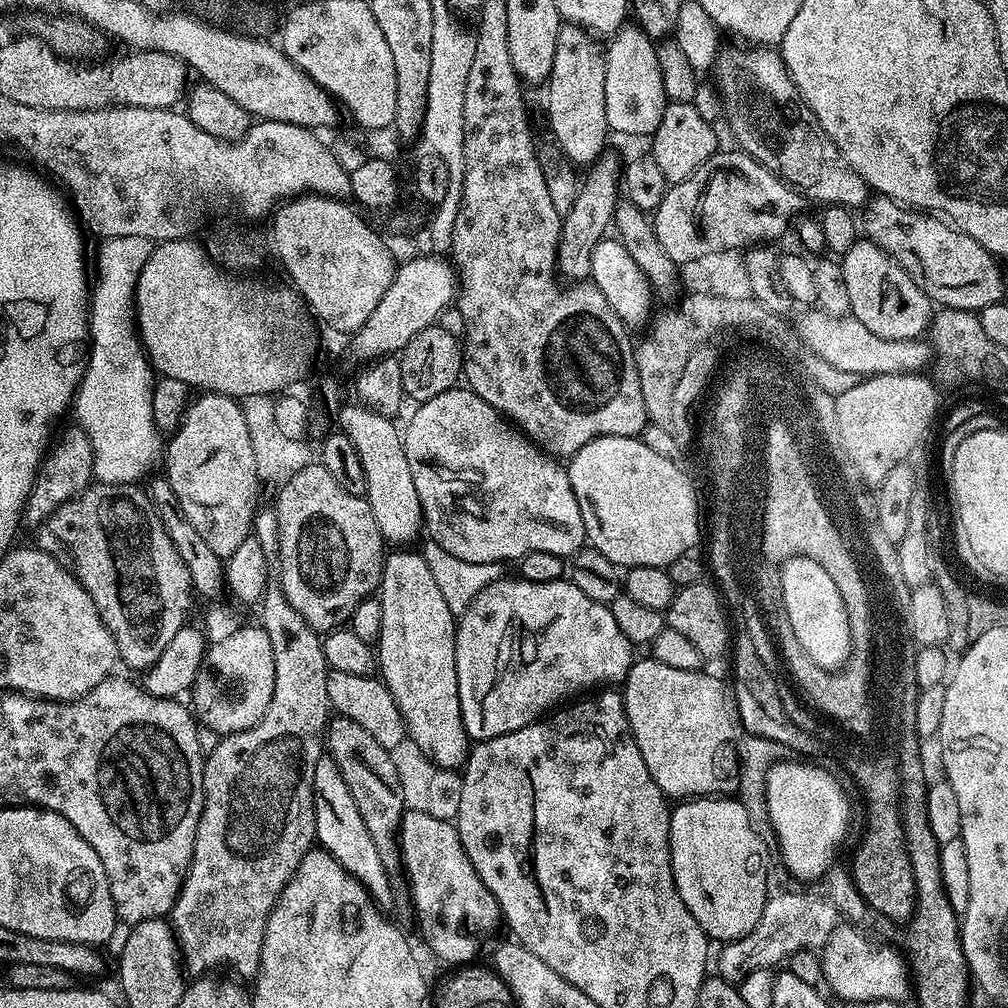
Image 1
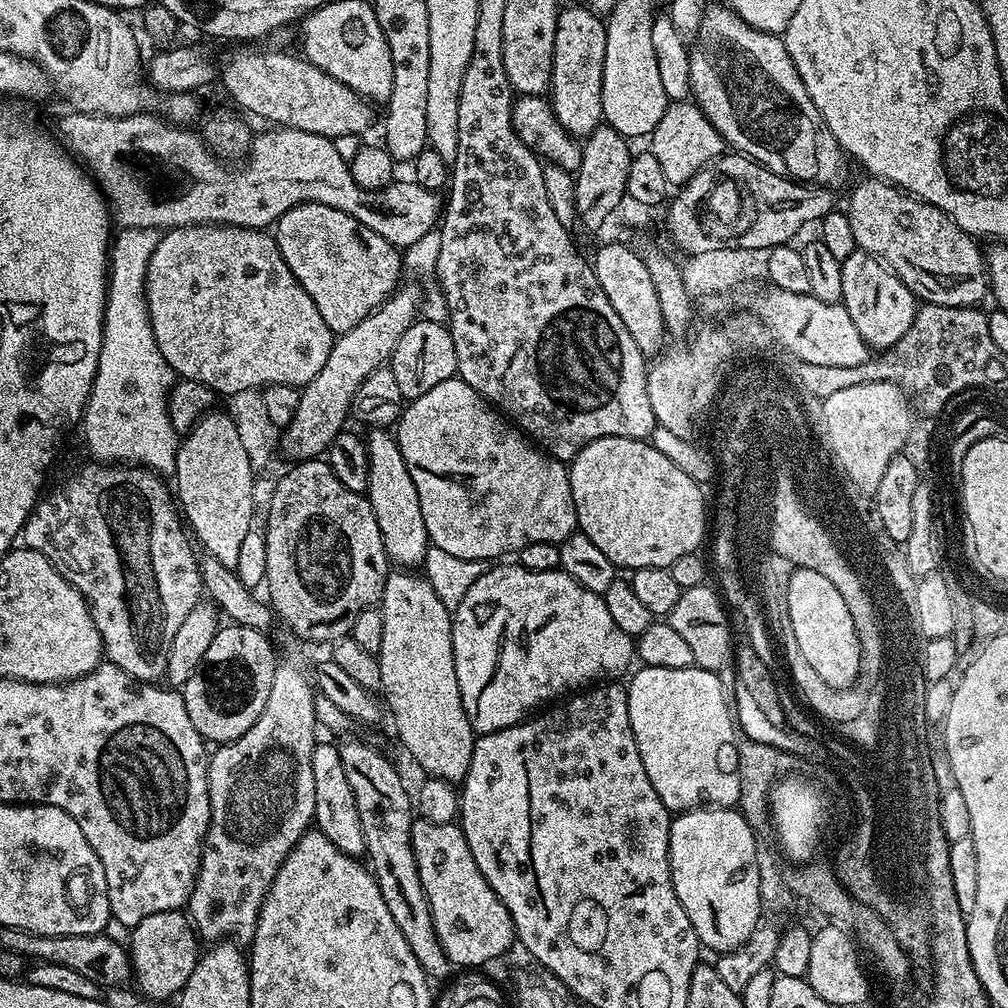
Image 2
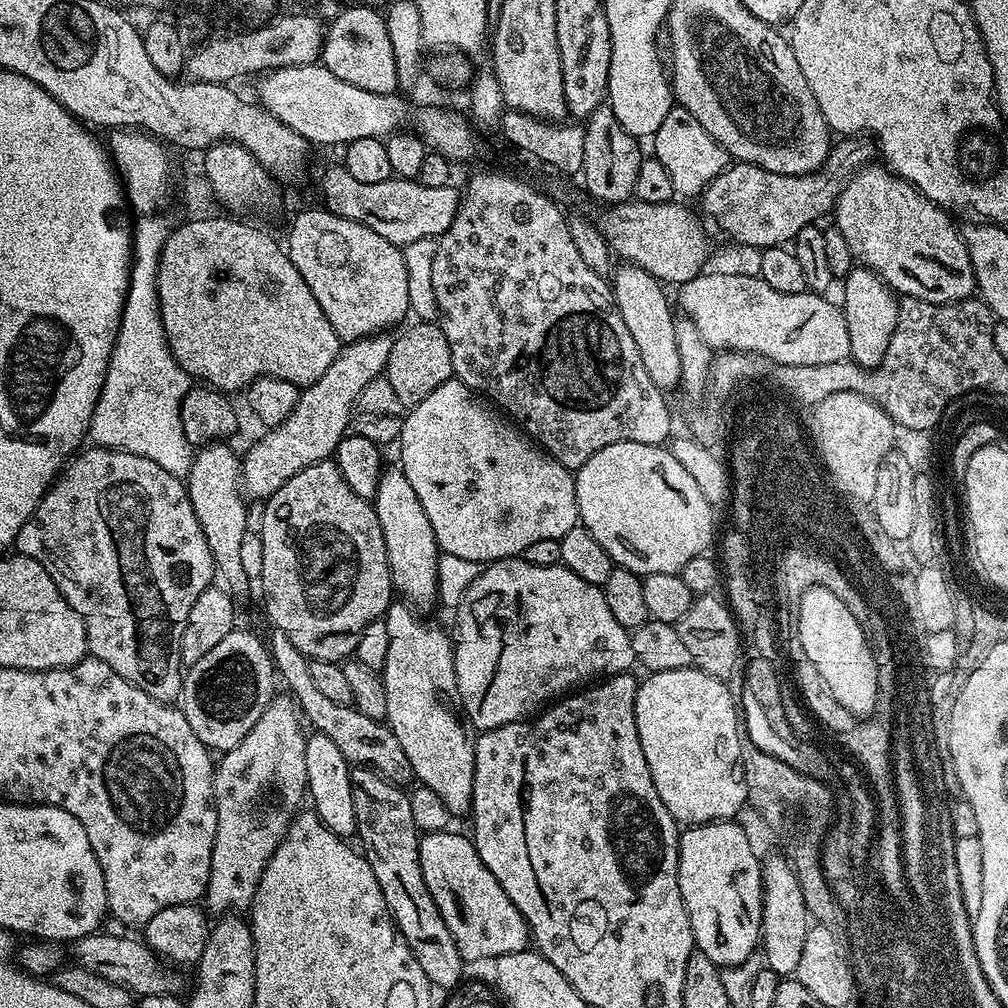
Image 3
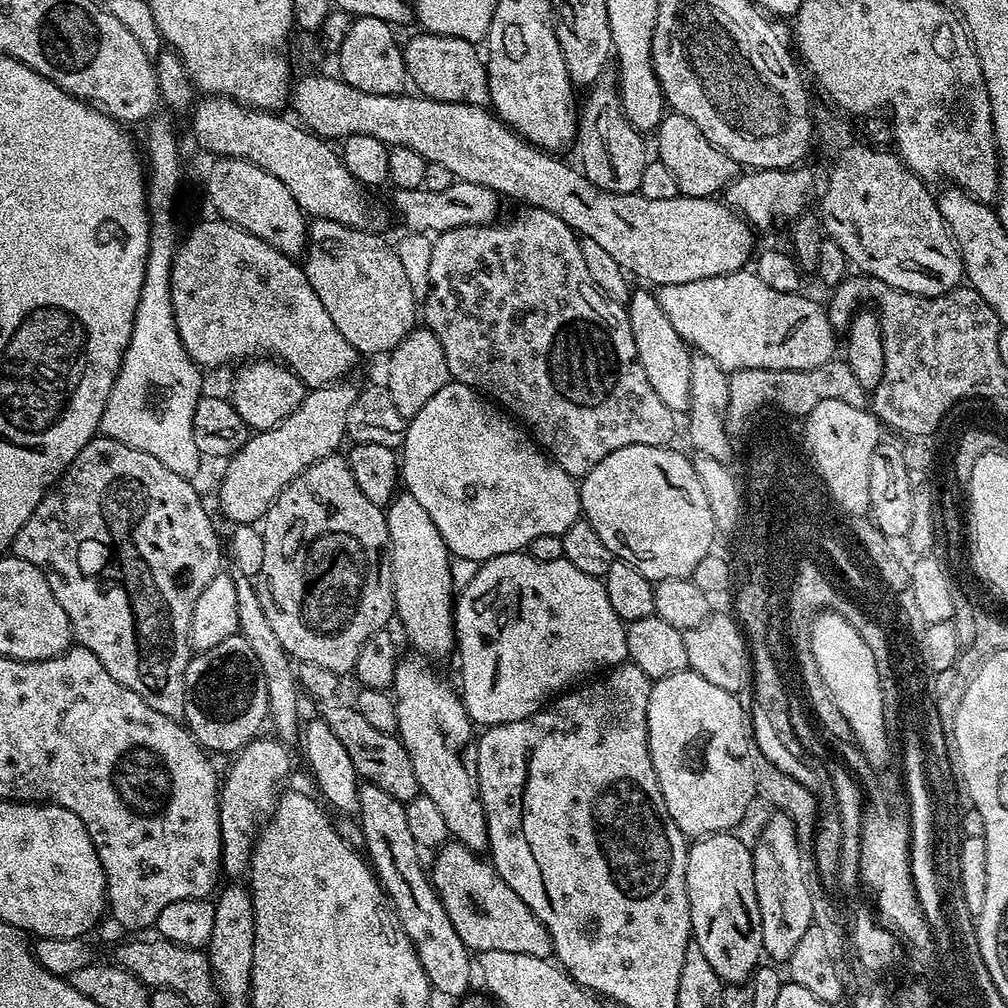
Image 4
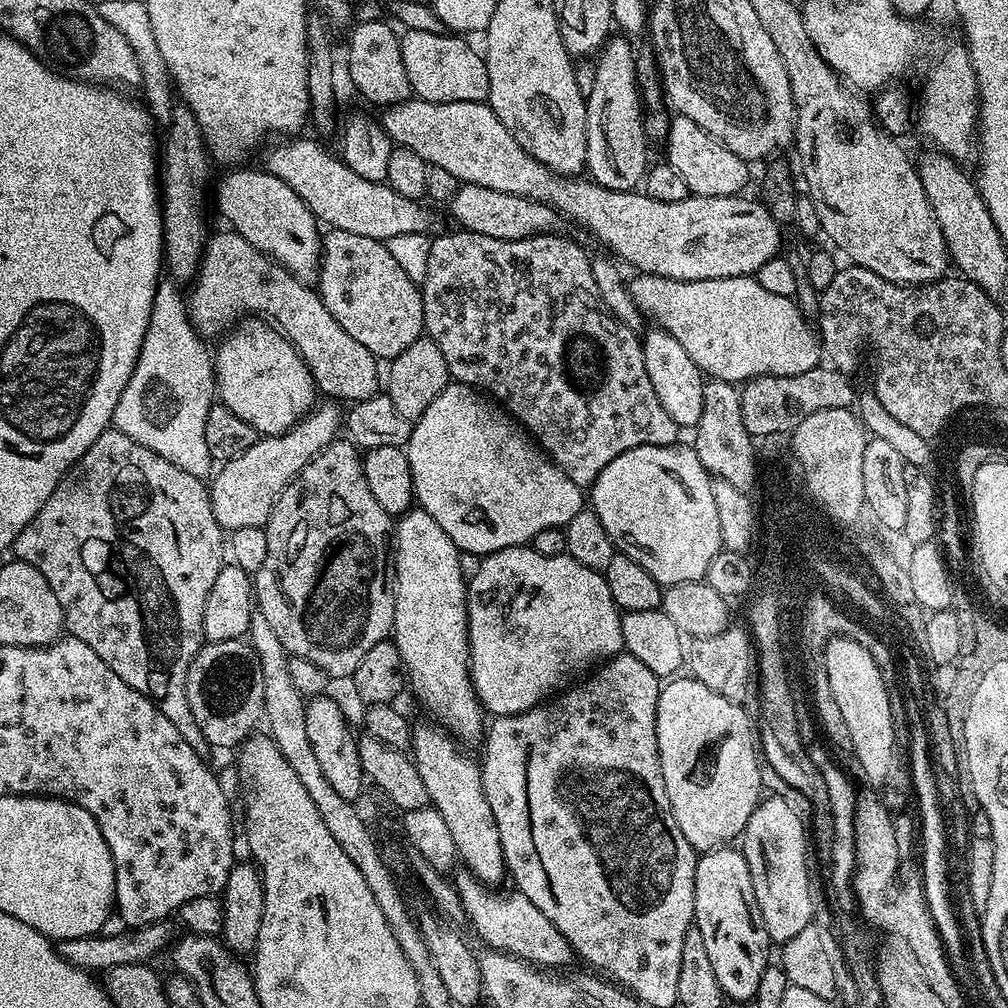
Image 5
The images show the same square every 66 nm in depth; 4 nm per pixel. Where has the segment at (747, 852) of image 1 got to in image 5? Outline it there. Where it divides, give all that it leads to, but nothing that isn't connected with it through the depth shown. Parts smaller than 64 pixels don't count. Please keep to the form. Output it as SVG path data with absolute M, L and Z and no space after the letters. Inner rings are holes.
M739 847L714 848L697 859L694 914L694 926L702 934L712 973L714 978L718 978L718 986L722 986L725 997L729 1001L751 1001L758 990L762 970L770 964L770 939L763 928L762 914L754 898L747 860Z

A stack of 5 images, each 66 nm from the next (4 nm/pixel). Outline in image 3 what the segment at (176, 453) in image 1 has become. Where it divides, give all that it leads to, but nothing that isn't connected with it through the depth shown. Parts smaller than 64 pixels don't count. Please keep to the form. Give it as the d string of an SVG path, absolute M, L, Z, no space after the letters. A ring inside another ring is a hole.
M209 442L199 449L201 452L192 460L188 480L186 476L186 487L194 506L194 514L198 514L198 522L202 526L202 532L206 534L215 571L224 575L223 583L240 597L247 594L250 584L250 577L242 567L241 557L242 538L250 531L250 524L240 479L242 460L238 452L236 456L235 450L226 445L228 444L224 442Z

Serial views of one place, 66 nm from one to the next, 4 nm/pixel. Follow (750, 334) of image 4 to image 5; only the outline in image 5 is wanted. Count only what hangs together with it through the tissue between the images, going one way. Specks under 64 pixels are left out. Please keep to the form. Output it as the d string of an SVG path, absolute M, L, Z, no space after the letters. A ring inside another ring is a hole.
M646 272L633 277L633 280L631 277L627 281L627 286L641 313L647 319L649 316L655 327L678 338L682 350L694 358L701 373L713 380L725 380L736 386L760 376L803 374L821 363L822 345L817 329L800 313L795 299L769 294L758 286L755 275L713 280L671 280Z

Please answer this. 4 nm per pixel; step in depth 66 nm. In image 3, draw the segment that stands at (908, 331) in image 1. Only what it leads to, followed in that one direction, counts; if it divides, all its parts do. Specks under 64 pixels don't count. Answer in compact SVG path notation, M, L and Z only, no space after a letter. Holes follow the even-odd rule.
M853 267L852 271L843 277L842 284L844 284L842 311L846 330L850 334L851 359L856 361L861 369L879 369L886 354L886 346L890 346L890 338L896 329L901 301L897 293L893 292L885 284L884 279L871 268Z

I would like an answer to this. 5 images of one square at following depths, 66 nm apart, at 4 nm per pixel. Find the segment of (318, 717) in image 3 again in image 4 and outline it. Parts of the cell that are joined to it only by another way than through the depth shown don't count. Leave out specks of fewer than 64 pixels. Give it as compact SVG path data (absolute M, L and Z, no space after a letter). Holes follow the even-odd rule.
M340 703L327 705L325 712L322 712L322 718L346 748L354 763L356 775L361 781L380 787L391 798L403 802L410 802L412 799L415 801L421 795L418 778L414 775L410 754L406 754L406 746L400 737L378 730L378 726L370 726L370 722L366 722L366 718L362 718L362 714L353 705L344 706Z

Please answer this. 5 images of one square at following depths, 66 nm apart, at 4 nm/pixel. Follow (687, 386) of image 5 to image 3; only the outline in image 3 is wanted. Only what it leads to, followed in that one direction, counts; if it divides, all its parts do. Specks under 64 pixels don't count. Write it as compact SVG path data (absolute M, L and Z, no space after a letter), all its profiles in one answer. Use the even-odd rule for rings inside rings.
M624 262L615 269L610 280L610 287L618 314L622 314L622 322L626 322L634 338L634 346L638 346L638 354L642 354L642 366L646 366L646 374L650 374L652 381L661 390L677 387L681 381L678 345L674 336L676 316L673 301L671 304L667 294L664 293L665 285L655 280L651 274L639 268L638 265Z

